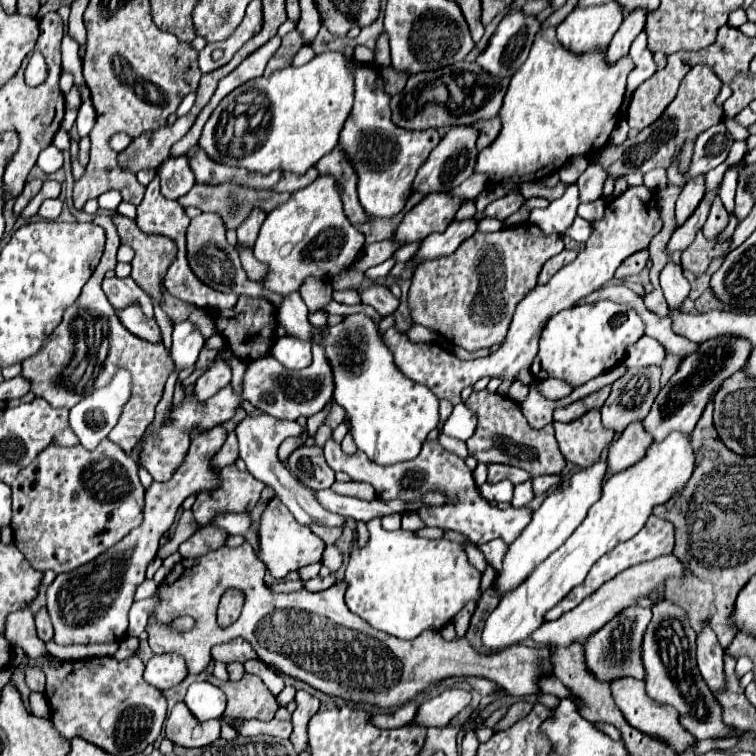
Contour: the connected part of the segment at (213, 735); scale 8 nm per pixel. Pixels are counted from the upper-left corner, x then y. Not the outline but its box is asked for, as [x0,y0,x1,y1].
[166,700,220,748]

